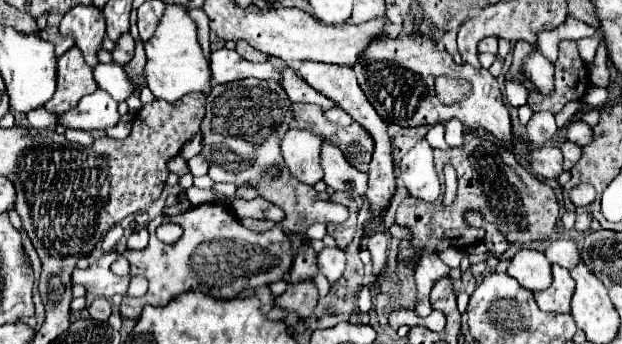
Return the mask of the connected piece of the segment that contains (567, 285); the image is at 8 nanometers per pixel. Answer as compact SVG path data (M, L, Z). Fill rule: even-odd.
M552 264L552 274L554 274L552 286L548 290L534 294L536 304L540 310L546 310L546 312L568 312L576 284L570 272L558 264Z

